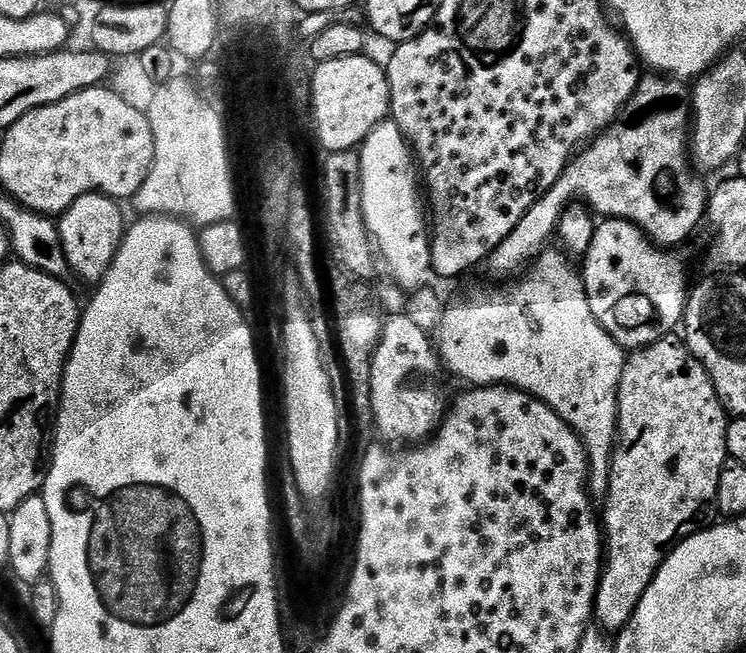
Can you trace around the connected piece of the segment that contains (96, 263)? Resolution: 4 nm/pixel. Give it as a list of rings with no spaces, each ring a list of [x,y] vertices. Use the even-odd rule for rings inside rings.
[[[91,192],[78,198],[59,217],[60,241],[68,259],[68,267],[84,280],[103,281],[104,275],[108,273],[108,267],[120,253],[126,223],[124,224],[124,216],[120,213],[119,207],[121,208],[121,205],[113,197]]]

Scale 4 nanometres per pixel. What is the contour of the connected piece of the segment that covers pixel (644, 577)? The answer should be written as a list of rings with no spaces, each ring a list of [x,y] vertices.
[[[665,338],[653,344],[633,351],[625,359],[624,373],[620,379],[620,388],[616,391],[616,401],[620,407],[618,421],[618,443],[615,445],[611,458],[611,472],[609,474],[608,495],[606,504],[608,509],[602,512],[602,524],[606,529],[606,567],[600,573],[600,588],[596,592],[596,606],[594,620],[598,625],[609,628],[613,634],[619,633],[628,623],[646,590],[652,584],[656,571],[666,562],[666,558],[680,544],[681,540],[690,538],[694,533],[701,531],[709,523],[708,515],[716,508],[716,495],[718,494],[718,478],[722,474],[724,464],[730,459],[727,448],[727,428],[730,417],[720,405],[718,394],[710,382],[710,376],[702,366],[702,362],[695,360],[688,351],[687,343],[676,338]]]

